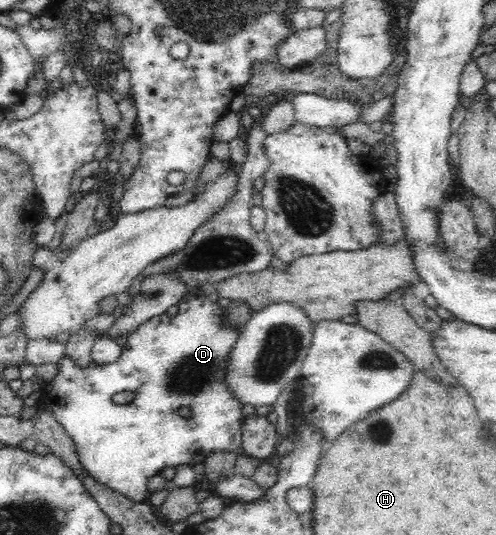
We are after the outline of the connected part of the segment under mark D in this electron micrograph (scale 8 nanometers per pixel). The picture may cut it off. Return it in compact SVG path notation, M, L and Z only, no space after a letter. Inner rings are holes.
M199 287L190 289L191 294L185 300L180 300L177 303L178 313L176 315L168 315L166 312L156 315L156 317L152 317L152 319L148 319L148 321L142 323L136 331L129 333L126 343L122 346L120 357L116 361L107 364L98 364L93 361L88 367L78 367L73 359L64 355L58 361L58 373L48 383L50 384L50 391L44 391L42 398L39 400L39 403L42 403L44 408L52 411L56 421L62 425L66 433L73 439L81 467L83 470L86 470L86 474L90 474L90 477L94 478L94 481L100 482L100 484L108 486L111 490L116 490L138 502L147 499L146 485L148 479L159 473L160 470L166 467L180 467L180 465L194 466L196 463L203 463L212 451L238 451L242 447L240 431L242 423L244 423L246 418L242 414L244 404L238 402L238 398L228 390L224 379L226 377L226 367L228 367L228 361L230 361L230 351L232 351L232 347L236 343L238 335L240 335L241 328L234 328L234 326L228 328L222 322L225 321L225 307L218 306L216 301L202 294L202 290L199 292L198 290ZM122 391L135 393L136 397L130 403L113 403L111 400L113 395L122 393Z

